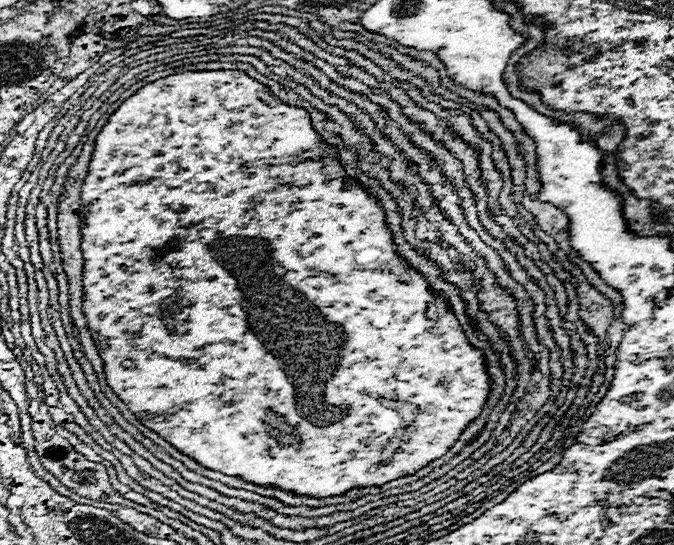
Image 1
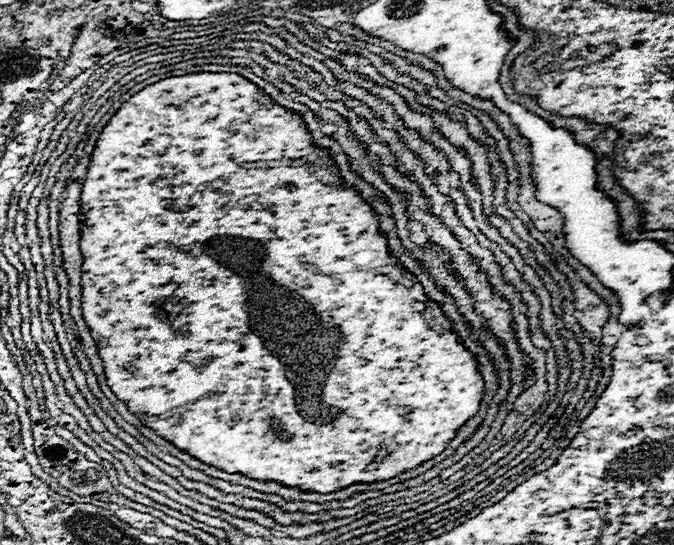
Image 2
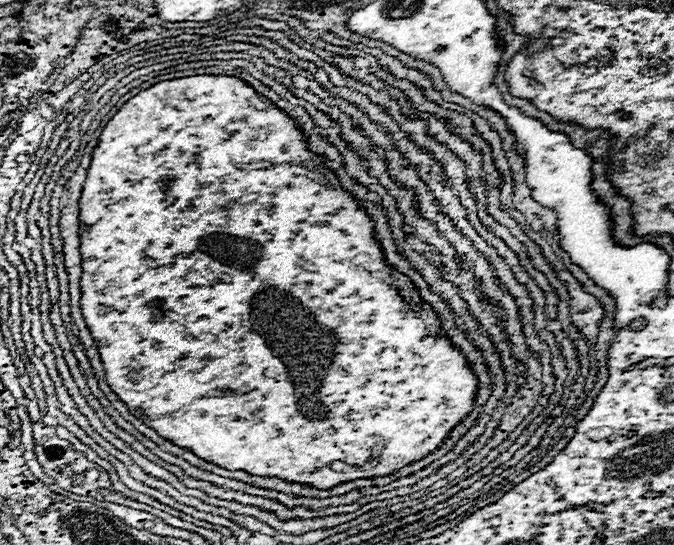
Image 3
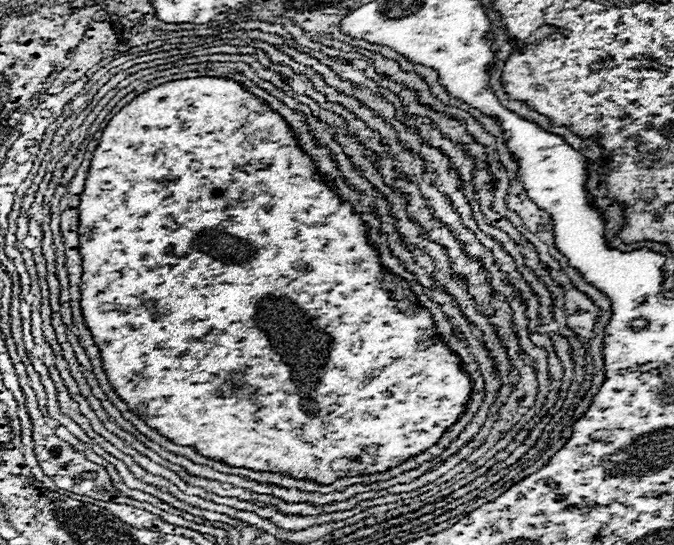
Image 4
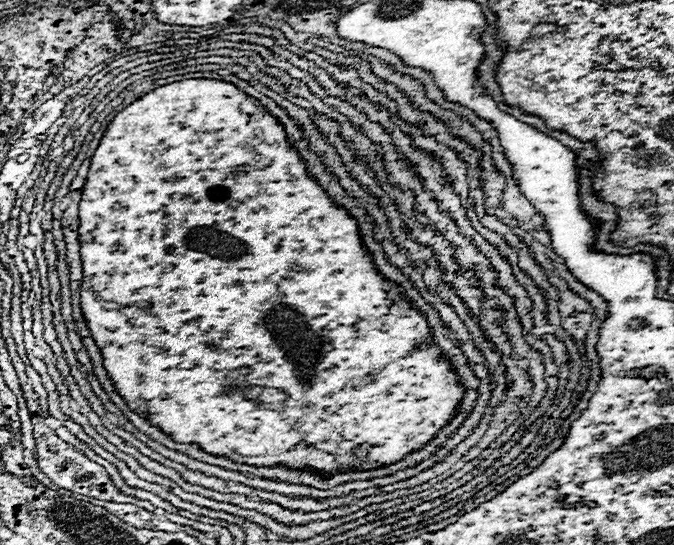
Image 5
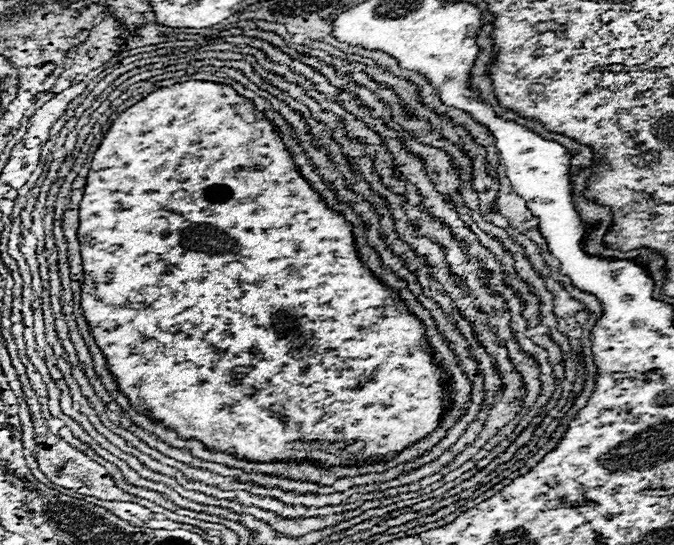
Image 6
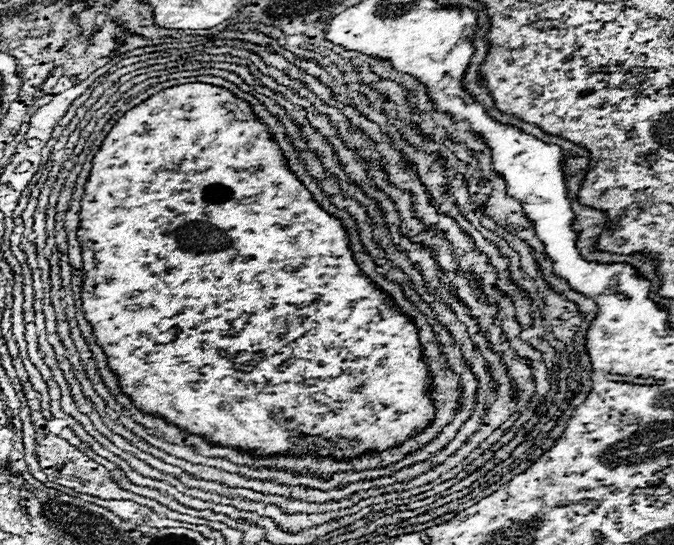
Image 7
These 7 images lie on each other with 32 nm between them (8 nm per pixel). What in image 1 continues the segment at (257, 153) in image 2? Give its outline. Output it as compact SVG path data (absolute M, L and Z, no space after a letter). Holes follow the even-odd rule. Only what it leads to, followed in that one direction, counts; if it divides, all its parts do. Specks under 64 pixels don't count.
M204 70L204 72L174 74L174 76L160 78L160 80L152 82L152 84L140 88L134 96L130 96L126 102L122 102L122 106L110 116L110 120L106 122L106 126L102 128L102 132L96 138L96 146L94 146L94 154L92 154L92 160L90 160L88 176L86 176L84 186L82 186L82 254L84 254L82 310L84 310L84 318L86 318L86 322L90 326L92 338L96 340L98 354L104 360L104 372L106 372L108 386L112 388L112 392L122 402L126 402L126 406L130 408L132 414L136 414L140 420L148 420L148 424L144 424L146 428L154 430L166 442L170 442L176 450L180 450L182 454L194 458L198 464L210 468L210 470L218 470L218 472L224 472L228 476L242 476L248 482L272 484L272 486L278 486L278 488L284 488L284 490L294 490L296 494L322 498L322 496L344 494L354 486L382 486L382 484L386 484L386 482L390 482L394 478L416 472L418 468L426 466L434 458L440 458L458 440L460 432L468 426L468 422L474 420L482 412L482 406L484 406L484 402L488 398L490 386L488 386L488 378L486 378L486 372L484 372L482 352L474 350L468 344L466 336L462 334L462 330L458 326L458 320L448 312L448 304L442 298L436 298L428 290L424 278L418 272L414 272L404 260L400 260L396 256L396 252L394 252L396 246L392 242L392 232L384 226L382 208L358 184L348 182L344 178L344 170L342 170L342 166L340 166L340 162L336 158L336 150L332 146L322 144L320 138L316 136L316 146L308 148L308 150L318 150L312 158L306 158L306 160L300 160L300 162L294 162L294 164L280 164L280 166L258 166L258 168L240 166L240 164L246 164L246 162L268 160L268 158L276 158L276 160L284 158L282 162L288 162L288 154L284 154L284 142L280 142L280 138L284 138L284 136L316 136L316 132L310 126L308 112L302 110L302 108L290 108L290 106L278 102L278 98L274 98L268 92L268 88L264 88L260 82L252 80L250 76L246 76L244 72L238 72L238 70Z

